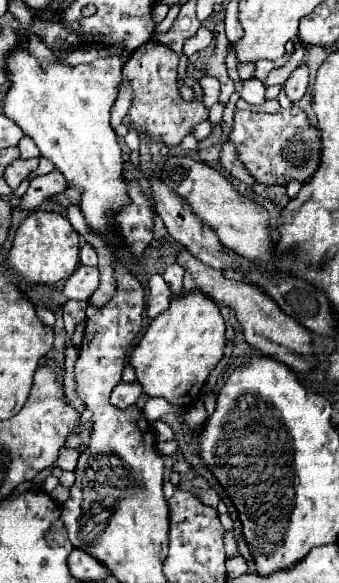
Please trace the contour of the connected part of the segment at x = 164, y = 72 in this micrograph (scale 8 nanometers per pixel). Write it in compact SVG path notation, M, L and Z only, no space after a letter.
M148 41L138 51L134 51L128 59L128 63L122 67L122 81L120 83L130 83L132 87L132 105L128 111L130 123L134 129L152 141L160 141L168 147L178 145L184 135L190 133L190 129L208 119L208 109L204 107L202 101L184 101L184 109L180 105L180 95L176 87L176 69L178 69L178 55L158 43L158 41Z

